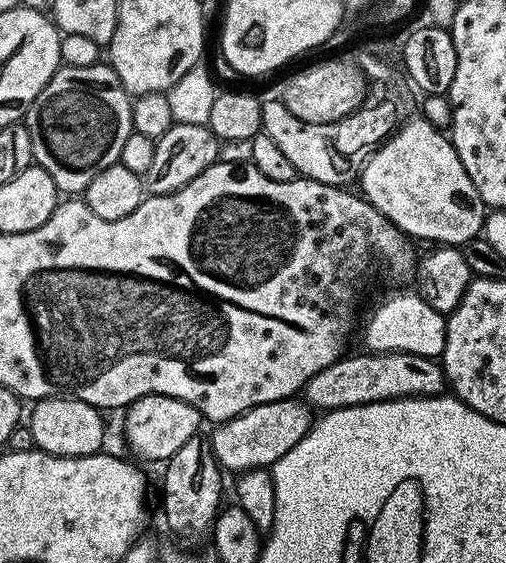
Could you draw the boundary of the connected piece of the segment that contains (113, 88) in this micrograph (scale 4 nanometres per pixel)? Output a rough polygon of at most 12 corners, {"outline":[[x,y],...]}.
{"outline":[[109,63],[59,67],[37,98],[40,166],[85,193],[134,131]]}

